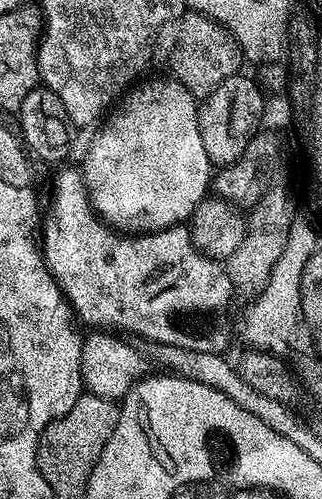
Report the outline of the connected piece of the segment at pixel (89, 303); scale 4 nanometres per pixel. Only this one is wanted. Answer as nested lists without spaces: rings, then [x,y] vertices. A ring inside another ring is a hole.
[[[81,169],[62,170],[54,178],[54,191],[50,194],[50,207],[45,207],[44,217],[40,222],[40,249],[42,258],[46,261],[46,269],[49,270],[54,283],[62,290],[62,297],[70,303],[73,317],[79,323],[86,326],[94,326],[98,332],[117,332],[122,336],[135,334],[138,338],[147,338],[150,344],[159,346],[175,346],[176,348],[188,348],[192,352],[212,352],[222,354],[230,346],[230,301],[236,295],[236,285],[230,277],[230,271],[217,258],[210,258],[207,254],[198,250],[193,236],[185,225],[170,226],[167,230],[151,230],[149,232],[119,232],[115,227],[102,220],[93,203],[90,202],[90,193],[86,190],[86,184],[82,178]]]

